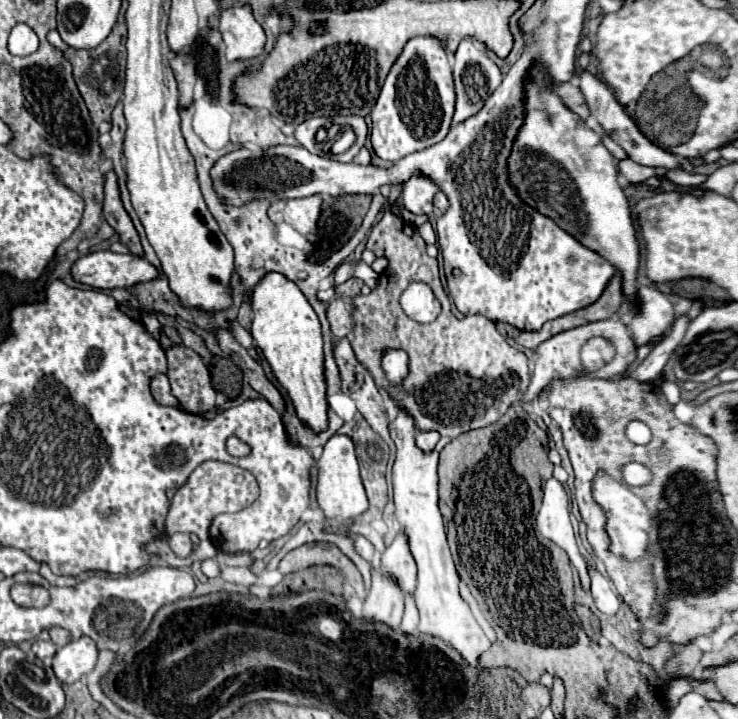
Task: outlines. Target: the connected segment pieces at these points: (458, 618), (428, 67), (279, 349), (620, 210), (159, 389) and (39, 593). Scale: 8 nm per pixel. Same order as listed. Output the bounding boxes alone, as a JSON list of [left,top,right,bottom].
[[390,408,490,664],[370,38,456,162],[252,272,328,434],[508,68,640,300],[150,374,178,406],[12,584,50,608]]

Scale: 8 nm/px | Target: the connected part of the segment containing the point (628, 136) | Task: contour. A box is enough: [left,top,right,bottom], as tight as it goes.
[580,70,680,170]

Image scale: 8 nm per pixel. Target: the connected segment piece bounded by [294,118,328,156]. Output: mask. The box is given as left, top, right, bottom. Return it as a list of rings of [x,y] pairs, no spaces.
[[[310,118],[310,120],[306,120],[306,122],[302,122],[298,128],[296,128],[296,132],[294,132],[294,136],[296,136],[296,140],[306,148],[306,150],[310,150],[312,154],[324,154],[320,148],[318,148],[318,144],[316,144],[316,130],[318,128],[322,128],[322,126],[326,126],[328,124],[328,118]]]

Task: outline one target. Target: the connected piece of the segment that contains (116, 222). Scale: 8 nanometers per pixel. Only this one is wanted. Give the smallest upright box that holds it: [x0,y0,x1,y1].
[104,168,142,256]

